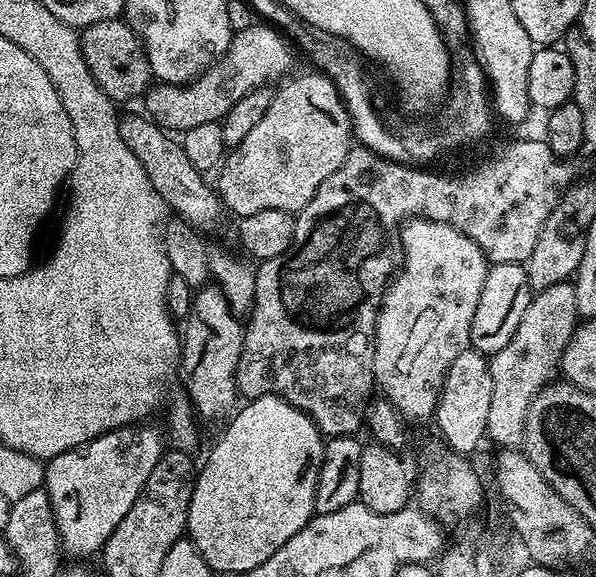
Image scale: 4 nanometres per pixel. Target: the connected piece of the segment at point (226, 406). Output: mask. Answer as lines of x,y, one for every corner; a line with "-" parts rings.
207,283
195,292
190,316
180,329
180,381
182,377
182,385
187,393
185,396
199,418
225,418
235,408
234,397
238,393
238,384
234,380
242,354
243,332
243,322
232,311
232,307
228,307
228,299
224,299
222,289

